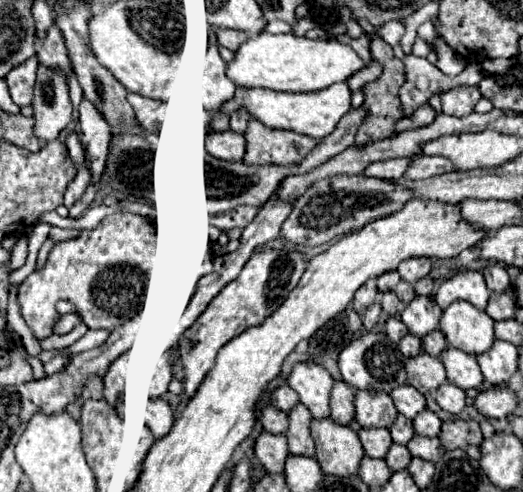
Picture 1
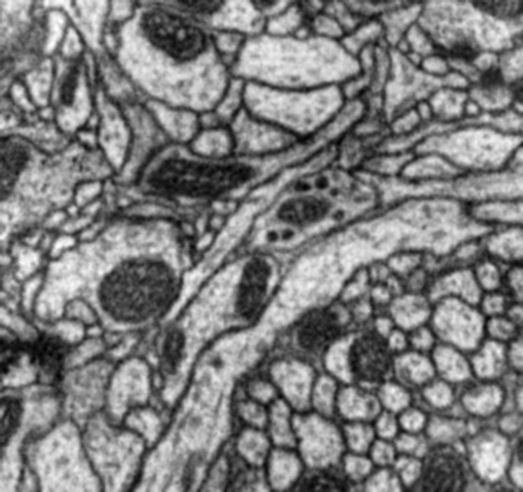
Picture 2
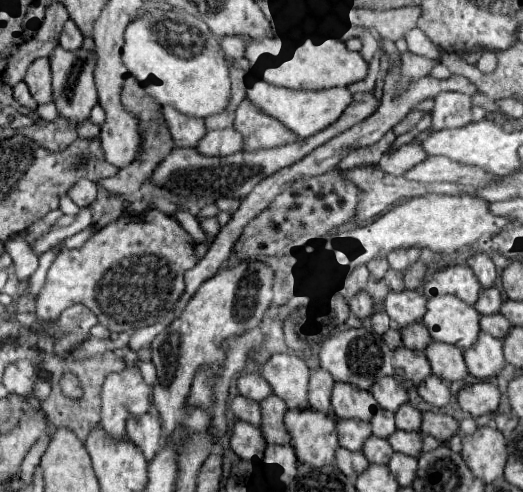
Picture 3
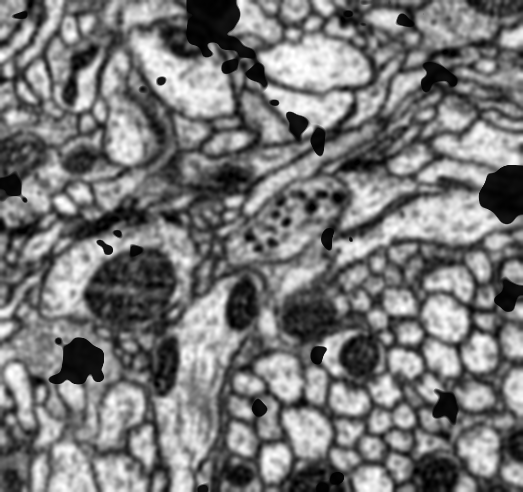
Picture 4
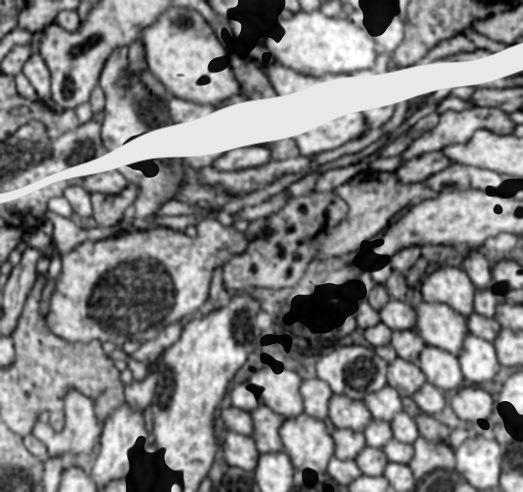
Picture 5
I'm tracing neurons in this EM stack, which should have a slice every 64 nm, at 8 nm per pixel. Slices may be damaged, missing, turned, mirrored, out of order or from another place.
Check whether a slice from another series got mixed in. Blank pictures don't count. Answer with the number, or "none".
none

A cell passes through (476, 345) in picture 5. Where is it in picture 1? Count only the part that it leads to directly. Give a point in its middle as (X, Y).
(498, 366)

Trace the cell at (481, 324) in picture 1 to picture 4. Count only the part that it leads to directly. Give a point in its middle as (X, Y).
(442, 317)

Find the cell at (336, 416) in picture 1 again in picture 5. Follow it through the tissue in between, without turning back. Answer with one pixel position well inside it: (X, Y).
(316, 394)

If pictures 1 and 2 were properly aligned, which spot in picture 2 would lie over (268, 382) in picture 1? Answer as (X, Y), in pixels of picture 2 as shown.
(254, 379)

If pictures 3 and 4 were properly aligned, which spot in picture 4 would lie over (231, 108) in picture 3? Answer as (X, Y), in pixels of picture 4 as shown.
(231, 108)

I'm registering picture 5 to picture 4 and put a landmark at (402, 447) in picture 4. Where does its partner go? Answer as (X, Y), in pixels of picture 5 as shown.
(406, 461)

